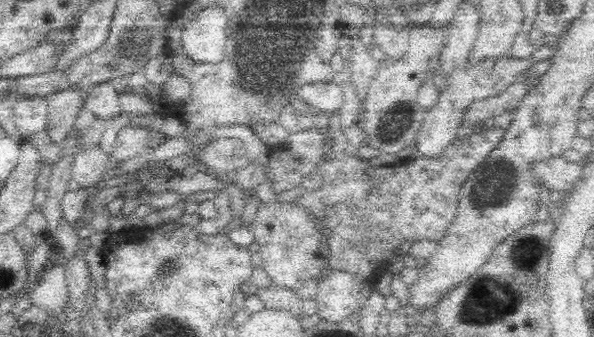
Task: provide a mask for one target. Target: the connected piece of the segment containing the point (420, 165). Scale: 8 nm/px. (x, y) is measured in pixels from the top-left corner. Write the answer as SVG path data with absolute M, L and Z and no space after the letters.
M489 128L475 130L470 136L458 136L451 140L437 157L413 156L413 159L402 159L396 152L399 162L394 165L383 165L381 159L368 160L357 152L324 153L314 168L314 173L322 177L322 186L308 190L300 186L291 190L274 192L267 180L252 189L259 197L261 204L266 202L294 202L304 206L312 216L316 216L322 228L328 228L329 262L333 271L343 271L352 275L358 282L375 286L380 276L387 270L388 260L416 241L442 240L446 228L454 218L458 206L460 187L468 180L471 172L481 165L493 148L496 148L505 129Z

